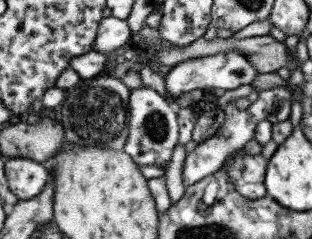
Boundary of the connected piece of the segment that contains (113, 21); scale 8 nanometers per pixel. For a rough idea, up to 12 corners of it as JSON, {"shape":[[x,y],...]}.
{"shape":[[127,19],[100,22],[90,51],[112,53],[132,35]]}

